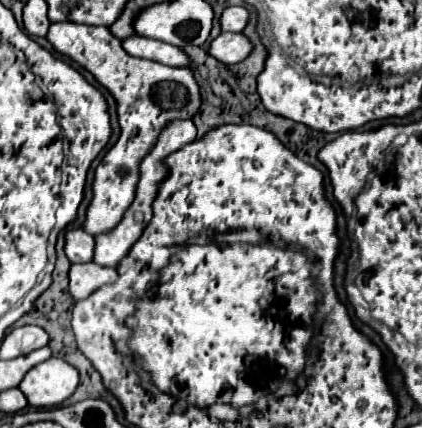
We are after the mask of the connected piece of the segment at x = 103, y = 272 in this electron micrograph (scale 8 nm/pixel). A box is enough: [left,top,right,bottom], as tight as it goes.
[69,262,119,300]

